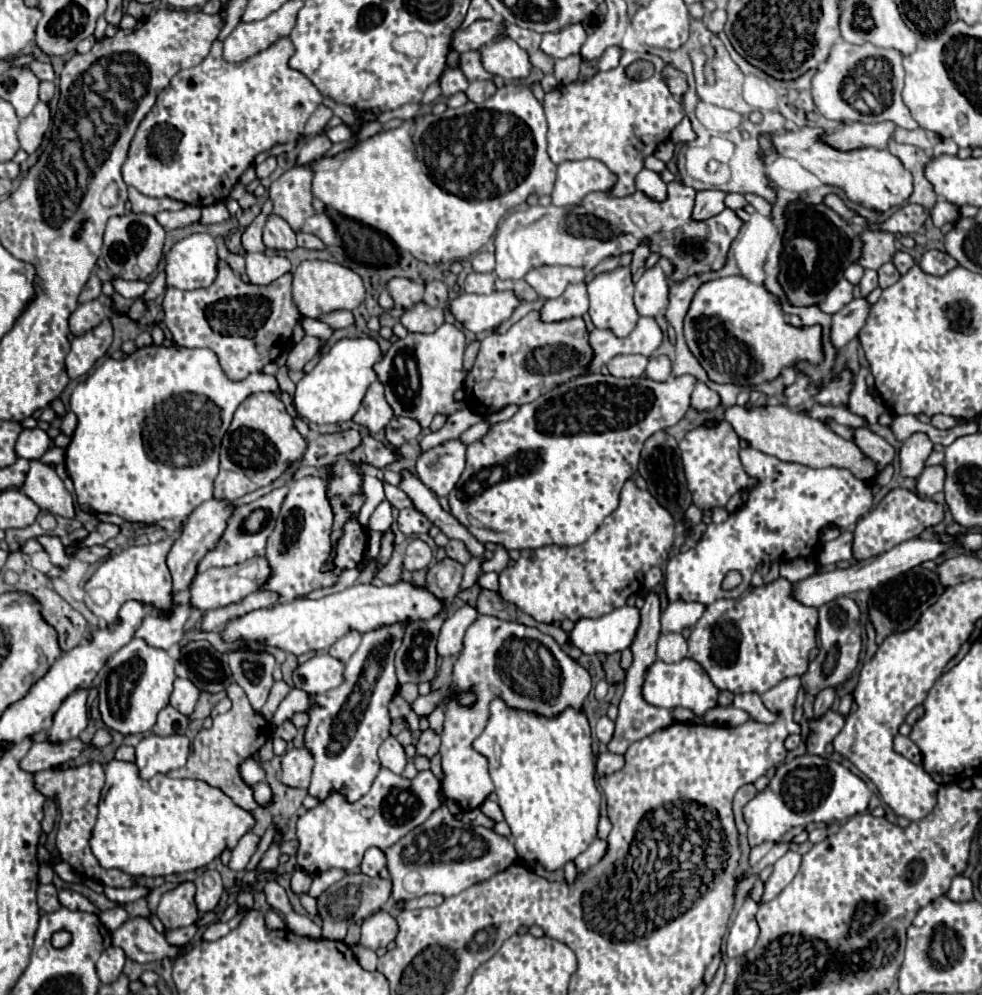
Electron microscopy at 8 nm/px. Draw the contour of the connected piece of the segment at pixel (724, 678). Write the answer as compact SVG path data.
M780 577L760 587L748 587L738 599L718 599L708 605L688 639L688 657L700 663L718 689L732 693L764 693L778 681L802 675L808 669L808 653L816 647L818 609L802 605L794 597L794 583Z

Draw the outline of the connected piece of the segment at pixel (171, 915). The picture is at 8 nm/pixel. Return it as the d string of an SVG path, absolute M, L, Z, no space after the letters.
M182 881L176 889L166 891L158 903L156 915L166 929L192 925L198 919L198 909L194 903L194 883Z

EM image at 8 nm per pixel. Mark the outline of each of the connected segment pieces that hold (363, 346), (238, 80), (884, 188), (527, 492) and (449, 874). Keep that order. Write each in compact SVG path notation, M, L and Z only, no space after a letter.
M340 339L328 353L322 355L318 365L296 383L294 405L298 415L318 425L350 421L358 411L366 389L378 379L374 363L380 359L382 353L374 339Z
M282 37L278 39L274 45L270 45L266 51L260 51L258 55L246 59L246 61L240 61L240 63L228 63L224 57L222 57L222 41L216 41L212 43L212 49L208 53L208 57L196 65L196 67L190 67L190 69L184 69L180 73L176 73L170 81L170 85L166 89L160 91L158 99L156 99L156 105L152 107L152 111L142 119L142 123L138 125L138 131L130 143L130 151L128 151L128 159L126 163L122 165L122 177L124 177L124 183L130 185L130 187L136 187L142 195L146 197L156 197L156 199L162 199L162 197L170 197L170 199L176 199L176 201L182 201L186 205L196 205L196 207L206 207L206 205L214 205L214 203L222 203L226 201L226 197L230 195L230 191L234 189L234 185L238 183L238 179L242 177L242 173L252 165L254 157L262 151L268 151L272 149L274 145L278 143L292 143L298 139L298 135L302 135L304 131L304 125L308 121L308 117L314 113L314 109L322 103L322 95L320 91L298 71L290 69L288 67L288 59L294 55L294 47L292 47L292 41L288 37Z
M802 127L800 131L786 131L786 133L772 135L772 143L780 155L796 159L804 169L814 173L822 183L838 187L852 203L858 203L866 209L874 209L882 213L892 207L904 205L908 201L908 197L914 191L912 173L900 163L896 155L892 155L890 151L880 151L870 147L866 147L864 151L842 153L820 143L818 141L820 133L822 129Z
M590 373L554 387L536 401L522 405L508 421L492 425L480 441L468 445L466 469L448 495L452 515L482 543L496 543L508 551L584 543L618 507L620 489L636 473L646 439L656 431L674 427L686 415L694 385L692 375L670 377L660 383L650 377L620 379L610 373Z
M442 801L442 805L420 827L412 829L406 837L388 847L386 859L392 879L392 897L402 909L404 901L426 893L452 897L476 883L488 881L496 873L514 865L518 861L518 853L510 839L494 833L492 829L456 821L448 811L446 801Z

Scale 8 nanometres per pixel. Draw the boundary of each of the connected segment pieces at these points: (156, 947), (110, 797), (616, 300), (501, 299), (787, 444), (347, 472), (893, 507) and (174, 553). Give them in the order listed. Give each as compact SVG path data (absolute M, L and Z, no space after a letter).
M132 917L122 927L112 931L112 943L124 949L126 957L138 963L158 961L162 957L174 957L178 947L166 943L146 917Z
M112 759L106 763L106 785L102 789L102 799L100 799L100 805L98 805L98 821L96 821L96 827L94 827L94 833L92 833L92 853L96 855L96 859L100 861L102 867L106 869L120 869L132 877L158 877L158 875L172 875L172 873L186 873L186 871L194 871L194 869L200 869L200 867L206 867L208 863L212 863L216 857L220 857L222 851L226 849L234 849L236 843L240 841L242 835L246 835L248 831L252 831L252 827L256 825L256 819L250 815L250 811L238 807L226 793L222 793L218 787L212 787L204 781L198 781L198 779L170 779L166 775L156 775L152 779L140 779L138 777L138 771L136 771L136 765L134 763L126 763L126 761L118 761L118 759Z
M618 267L616 271L608 275L598 275L588 283L588 295L590 295L590 317L592 323L598 329L608 329L616 337L626 337L638 323L638 313L632 303L634 295L634 283L632 283L632 273L630 267Z
M494 291L490 295L460 293L450 301L448 309L468 331L482 333L496 329L502 321L506 321L518 303L520 299L512 291Z
M734 405L734 407L726 409L724 419L734 427L738 437L748 441L748 445L760 449L766 455L774 455L780 461L800 463L800 465L806 465L812 469L840 467L840 469L848 469L860 481L876 481L876 477L878 477L876 463L870 457L866 457L854 441L842 439L840 435L830 431L828 425L824 425L822 421L796 413L788 407L780 407L780 405L770 407L768 405L768 407L744 409L744 407Z
M342 459L332 467L336 479L330 481L330 489L328 489L328 499L332 503L334 509L334 529L332 529L332 541L336 541L340 537L340 527L344 525L344 521L348 519L348 515L352 515L354 511L358 513L364 499L362 495L358 495L360 489L360 475L352 469L352 463Z
M892 489L876 509L872 509L866 517L862 517L854 529L854 557L856 559L868 559L872 555L880 555L894 545L918 537L926 527L932 527L940 523L944 517L942 505L930 501L930 499L920 499L916 493L908 489Z
M210 499L206 503L202 503L200 507L196 507L190 517L184 523L184 531L180 535L180 539L172 545L170 553L168 553L168 567L174 579L174 593L186 593L188 591L188 583L192 581L192 577L196 575L196 563L204 557L206 551L210 551L216 541L220 539L224 527L226 527L226 519L232 513L232 505L228 501L218 501L218 499Z

